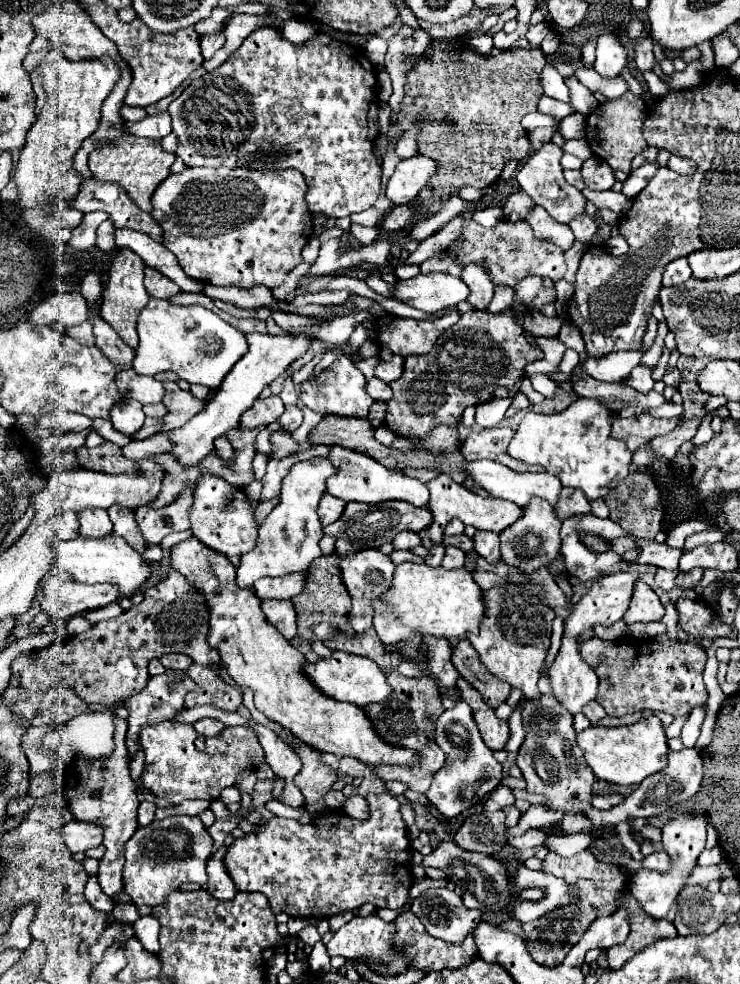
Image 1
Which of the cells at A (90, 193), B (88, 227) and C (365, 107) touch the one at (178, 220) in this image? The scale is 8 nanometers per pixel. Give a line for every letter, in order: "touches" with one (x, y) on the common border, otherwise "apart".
A: touches (159, 226)
B: apart
C: touches (267, 170)

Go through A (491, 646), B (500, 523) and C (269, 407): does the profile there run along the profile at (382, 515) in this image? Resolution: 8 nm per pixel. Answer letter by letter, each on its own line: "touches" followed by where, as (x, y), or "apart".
A: apart
B: touches (431, 519)
C: apart

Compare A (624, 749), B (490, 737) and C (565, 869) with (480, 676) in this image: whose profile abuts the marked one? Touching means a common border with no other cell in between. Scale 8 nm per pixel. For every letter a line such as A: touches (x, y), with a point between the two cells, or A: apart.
A: apart
B: touches (478, 691)
C: apart

